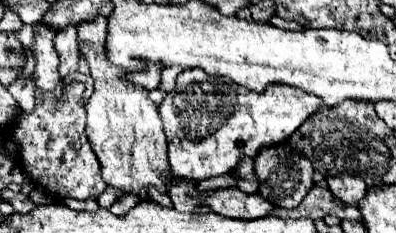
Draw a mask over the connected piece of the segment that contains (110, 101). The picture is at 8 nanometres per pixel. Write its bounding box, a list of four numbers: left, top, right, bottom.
[77,16,171,200]

